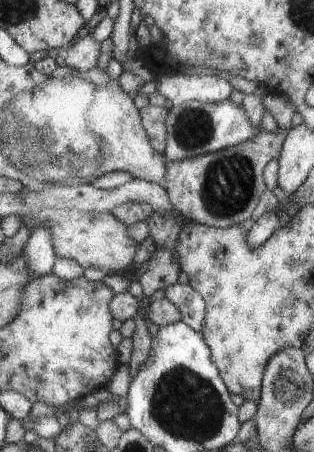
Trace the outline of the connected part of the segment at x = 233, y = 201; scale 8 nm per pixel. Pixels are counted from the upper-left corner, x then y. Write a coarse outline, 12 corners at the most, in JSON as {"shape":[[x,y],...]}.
{"shape":[[293,103],[278,122],[220,151],[166,161],[159,184],[190,222],[229,228],[254,213],[262,171],[292,129]]}

